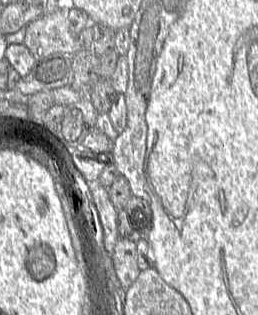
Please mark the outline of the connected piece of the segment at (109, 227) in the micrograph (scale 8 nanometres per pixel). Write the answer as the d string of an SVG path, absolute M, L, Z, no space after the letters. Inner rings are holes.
M98 182L91 184L91 193L103 228L104 247L108 254L112 256L115 244L119 239L117 209L108 196L108 189Z

